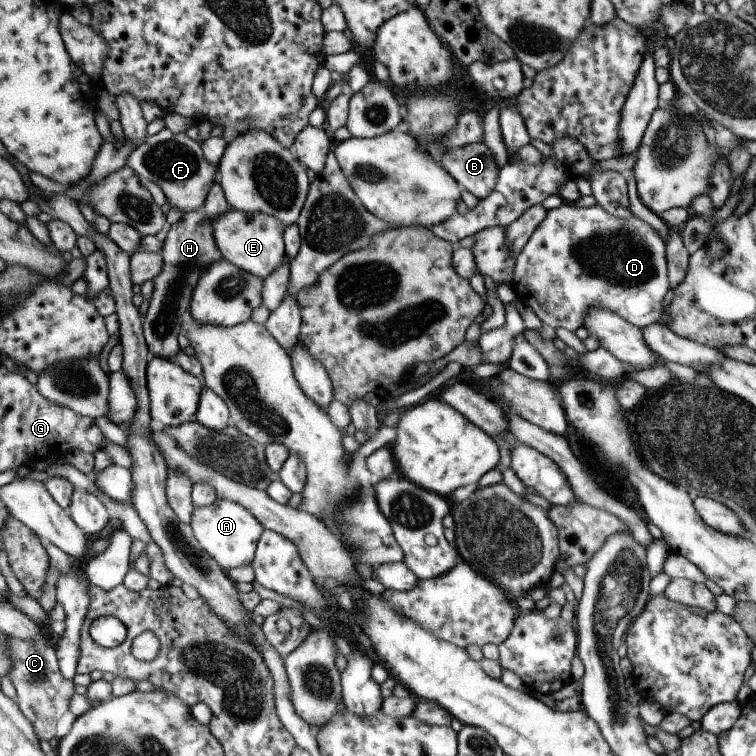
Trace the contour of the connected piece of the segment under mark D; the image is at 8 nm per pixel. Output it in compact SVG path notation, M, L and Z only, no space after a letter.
M565 203L559 208L548 211L547 218L539 224L539 228L535 230L534 235L531 236L521 254L516 258L516 268L511 287L516 293L516 300L531 308L543 324L551 326L551 328L563 327L570 331L577 330L577 328L581 328L585 324L585 320L591 310L605 308L605 310L619 314L631 324L642 329L650 324L658 323L659 320L662 320L664 313L670 310L669 306L663 304L663 297L667 294L667 290L670 289L666 268L666 251L661 236L649 224L645 224L643 220L640 220L639 216L633 215L627 220L621 220L621 218L615 218L610 212L607 212L606 208L599 204L588 208L579 208L574 203Z

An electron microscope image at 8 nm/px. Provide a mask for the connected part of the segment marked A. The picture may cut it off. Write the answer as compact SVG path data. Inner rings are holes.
M217 498L213 504L203 508L195 506L190 525L201 546L225 571L252 564L258 551L259 541L266 531L262 521L246 505L239 504L237 500L223 500L223 498Z

